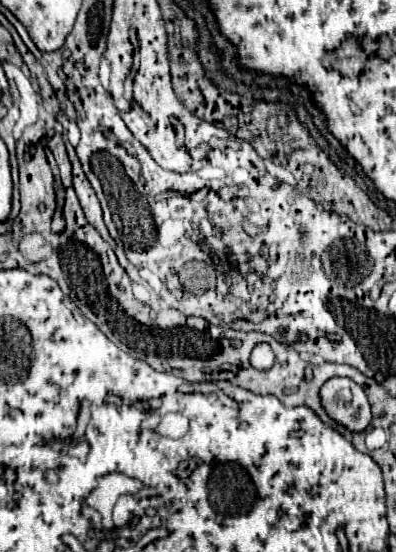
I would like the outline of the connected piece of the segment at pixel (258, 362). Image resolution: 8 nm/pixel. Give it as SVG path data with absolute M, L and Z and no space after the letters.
M267 343L257 344L250 354L251 365L253 365L255 369L259 369L259 371L270 369L274 361L275 355Z

